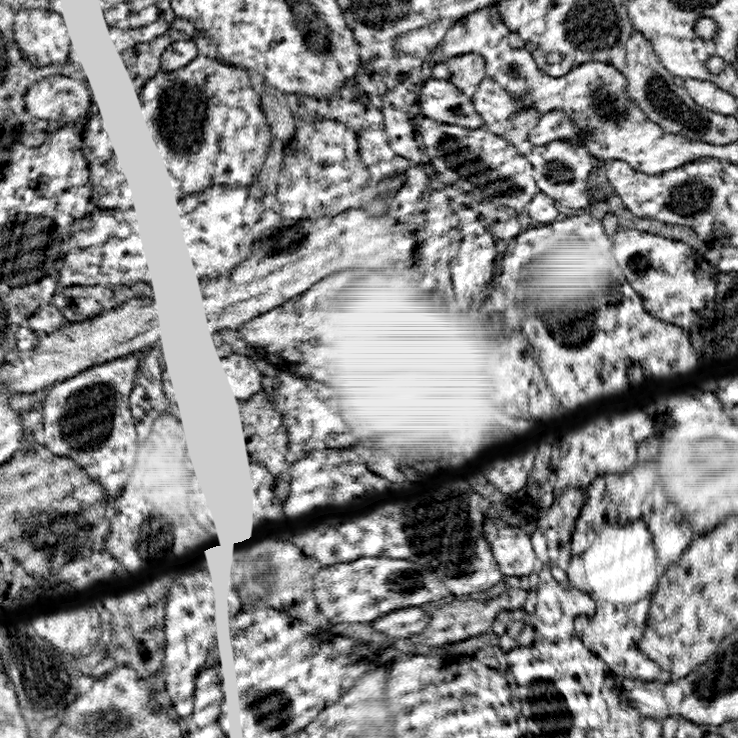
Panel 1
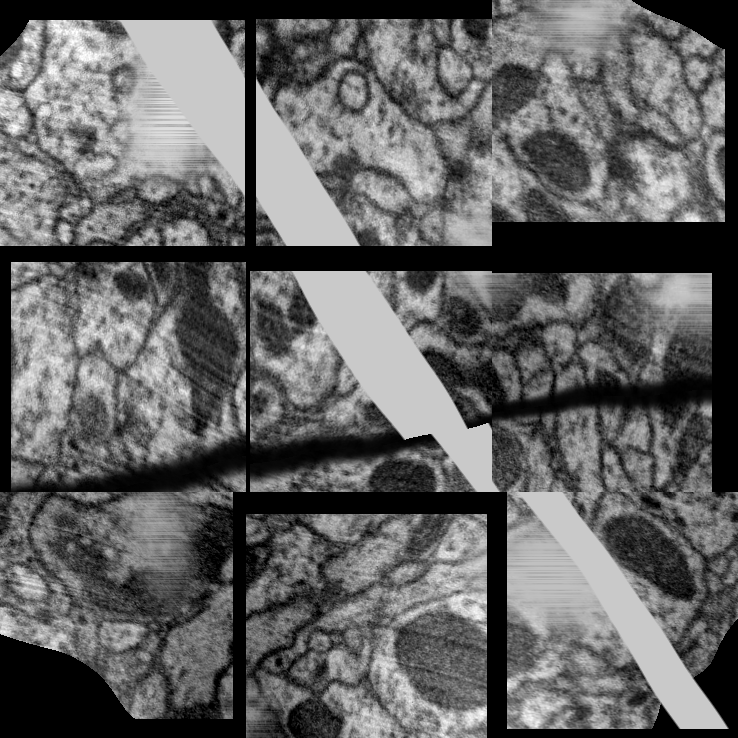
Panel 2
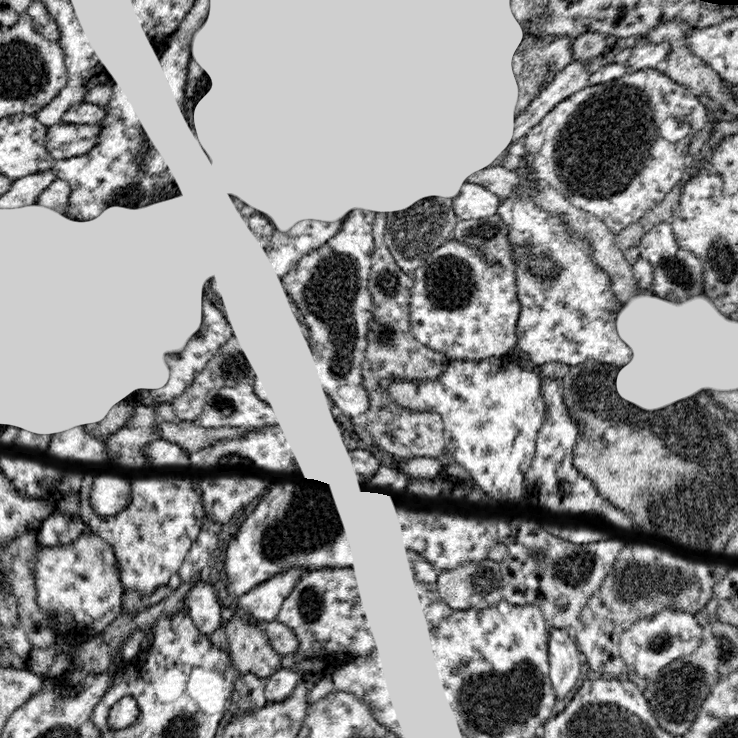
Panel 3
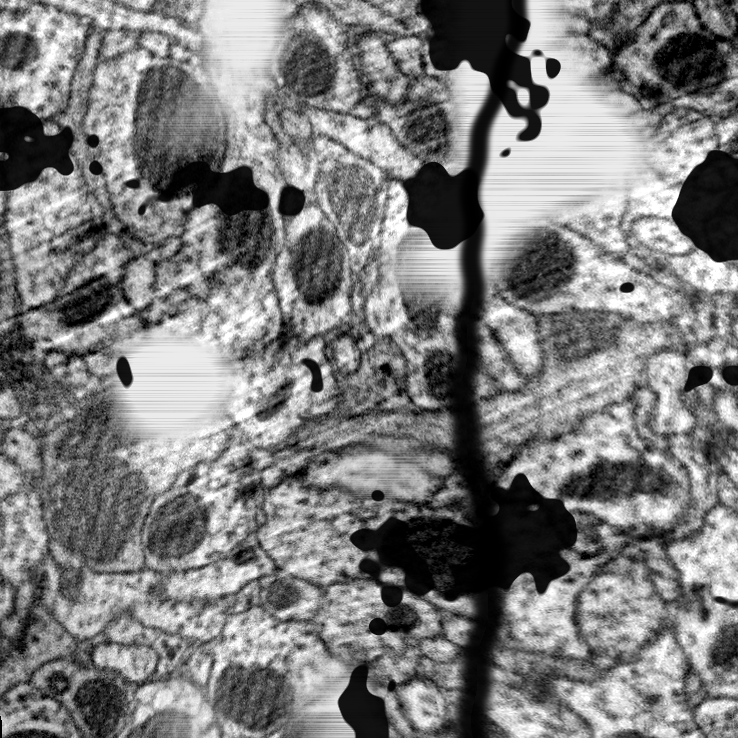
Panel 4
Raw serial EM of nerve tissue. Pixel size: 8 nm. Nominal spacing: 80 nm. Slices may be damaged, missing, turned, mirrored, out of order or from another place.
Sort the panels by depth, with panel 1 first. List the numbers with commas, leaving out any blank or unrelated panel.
1, 2, 3, 4

